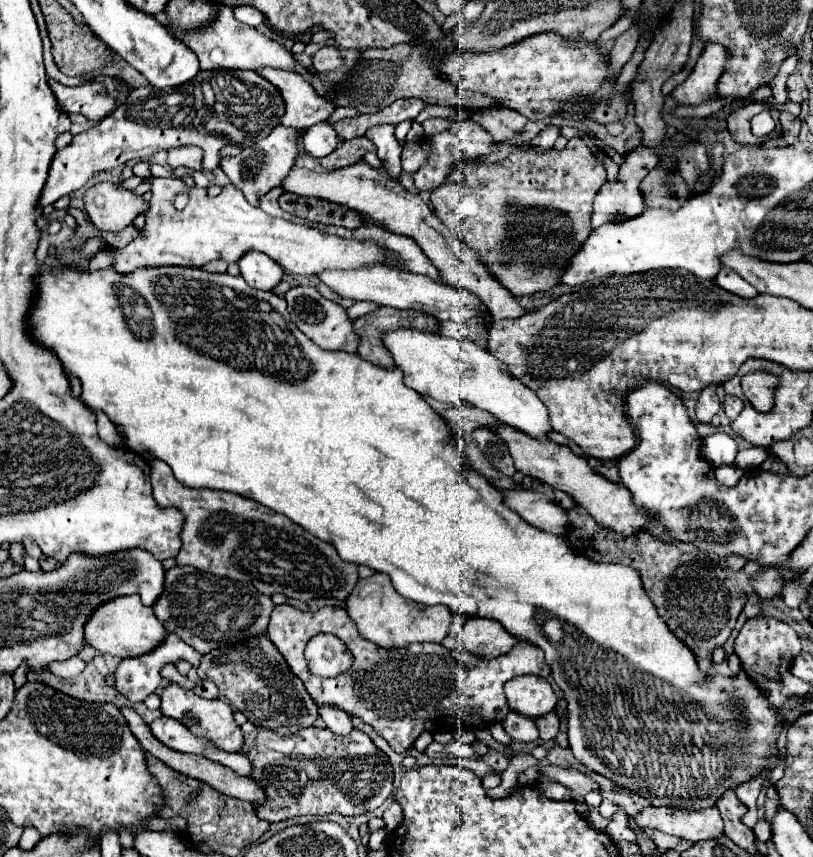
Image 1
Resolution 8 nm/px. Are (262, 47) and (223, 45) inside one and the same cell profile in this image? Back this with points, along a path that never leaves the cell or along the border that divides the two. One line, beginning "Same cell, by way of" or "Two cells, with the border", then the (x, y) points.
Same cell, by way of (239, 54)

